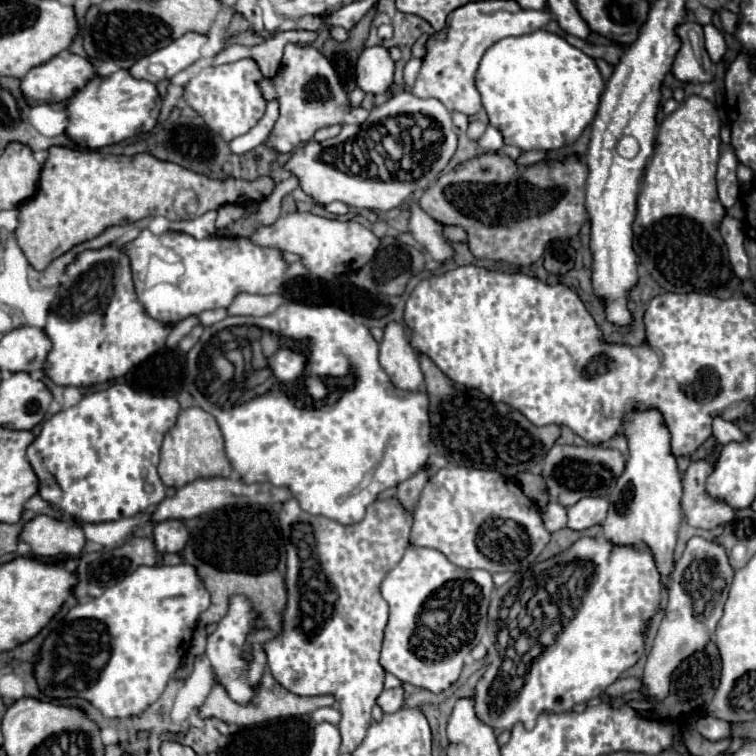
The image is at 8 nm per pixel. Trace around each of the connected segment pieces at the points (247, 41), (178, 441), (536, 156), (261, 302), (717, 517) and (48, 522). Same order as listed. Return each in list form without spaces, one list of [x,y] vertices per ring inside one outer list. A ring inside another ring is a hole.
[[[245,31],[245,33],[237,35],[237,37],[231,37],[231,39],[229,39],[229,43],[241,43],[241,45],[257,45],[257,43],[263,43],[263,39],[261,39],[261,37],[257,37],[255,33],[251,33],[251,31]]]
[[[189,407],[179,413],[175,427],[165,435],[165,441],[161,447],[159,475],[167,487],[175,487],[175,489],[195,479],[231,477],[231,465],[225,455],[223,435],[213,415],[209,415],[201,407]]]
[[[527,151],[527,153],[523,153],[519,159],[517,159],[517,163],[521,163],[521,165],[532,165],[537,161],[541,161],[546,157],[547,153],[543,151]]]
[[[241,293],[233,305],[229,305],[229,315],[253,315],[263,317],[277,311],[277,307],[283,303],[281,295],[249,295]]]
[[[695,461],[683,475],[683,513],[693,527],[713,529],[731,521],[729,505],[707,493],[705,481],[711,475],[713,467],[709,461]]]
[[[37,515],[33,521],[25,523],[21,539],[31,543],[33,553],[41,557],[79,555],[85,545],[85,533],[77,521],[47,515]]]

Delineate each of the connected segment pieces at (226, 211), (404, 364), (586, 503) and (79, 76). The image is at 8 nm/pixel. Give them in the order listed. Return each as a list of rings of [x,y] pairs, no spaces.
[[[223,205],[217,211],[217,229],[223,229],[223,227],[229,227],[231,223],[235,223],[243,215],[243,211],[245,209],[241,205]]]
[[[387,323],[379,345],[379,363],[399,389],[417,391],[423,383],[423,371],[401,323]]]
[[[585,497],[567,509],[569,523],[573,531],[585,531],[593,525],[599,525],[607,517],[607,501],[601,497]]]
[[[61,51],[57,57],[53,57],[49,63],[33,67],[21,81],[21,91],[25,93],[25,99],[29,105],[39,105],[39,103],[61,103],[73,97],[77,89],[85,87],[85,81],[89,77],[95,77],[95,67],[87,57],[75,55],[71,51]]]

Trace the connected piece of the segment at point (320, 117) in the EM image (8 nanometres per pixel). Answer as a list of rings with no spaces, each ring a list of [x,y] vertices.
[[[287,43],[277,73],[273,77],[263,77],[257,81],[257,85],[265,101],[275,99],[279,103],[279,119],[265,141],[265,145],[277,153],[291,153],[295,147],[311,141],[315,131],[323,127],[363,123],[369,115],[369,111],[363,107],[351,107],[349,91],[341,83],[337,71],[313,45],[301,47],[297,43]]]

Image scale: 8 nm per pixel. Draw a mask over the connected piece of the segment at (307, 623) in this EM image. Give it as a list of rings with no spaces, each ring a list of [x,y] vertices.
[[[297,499],[283,503],[279,525],[287,549],[287,589],[289,601],[285,607],[285,629],[281,637],[263,645],[273,677],[295,695],[333,695],[341,705],[341,753],[353,753],[365,739],[371,723],[371,709],[377,695],[383,691],[385,671],[379,665],[383,629],[387,625],[387,603],[381,597],[381,583],[389,569],[401,561],[409,547],[413,515],[405,513],[397,499],[373,501],[367,515],[357,525],[341,525],[337,521],[305,513]]]

